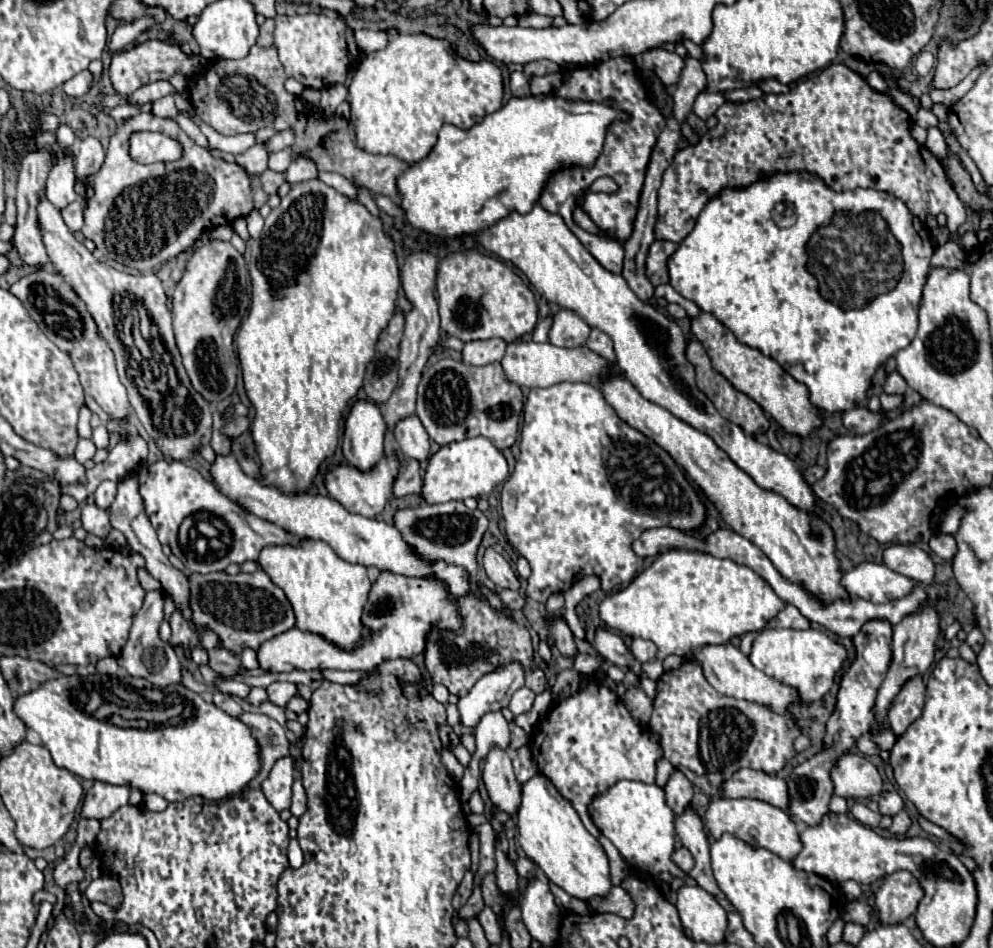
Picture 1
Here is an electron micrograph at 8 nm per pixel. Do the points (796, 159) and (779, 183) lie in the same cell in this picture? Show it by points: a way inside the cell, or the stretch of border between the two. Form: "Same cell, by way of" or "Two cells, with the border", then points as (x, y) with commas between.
Two cells, with the border (725, 188), (747, 188), (774, 174), (799, 172), (819, 176), (832, 190), (840, 192)

